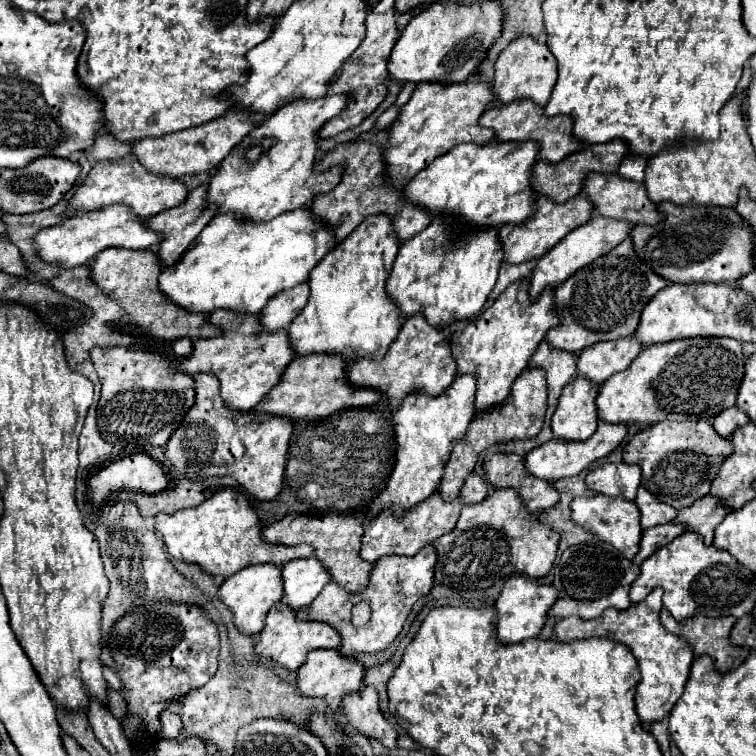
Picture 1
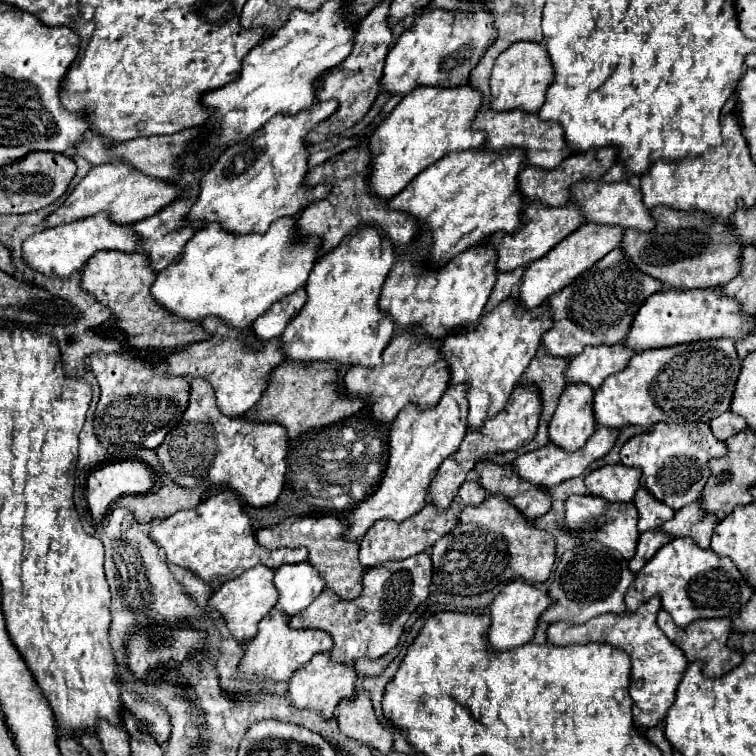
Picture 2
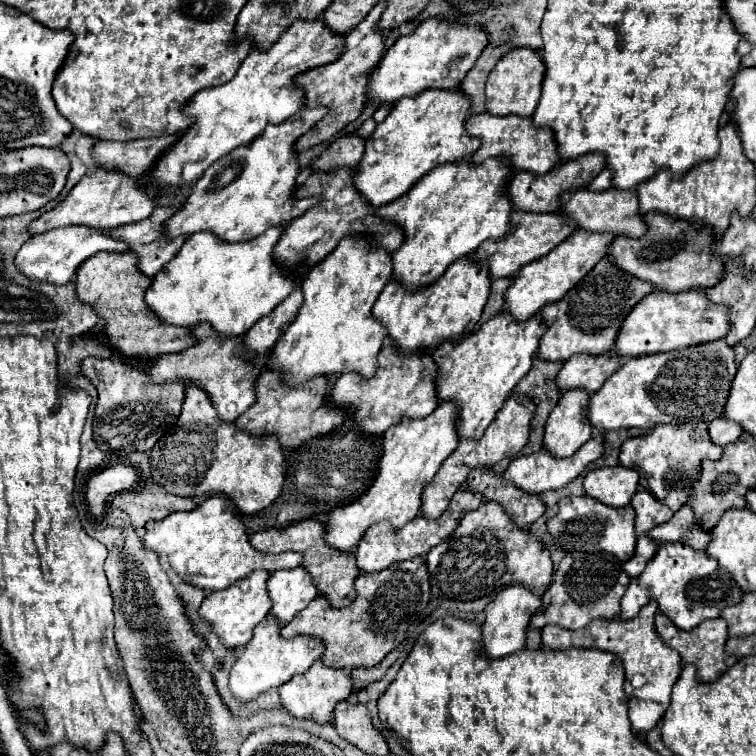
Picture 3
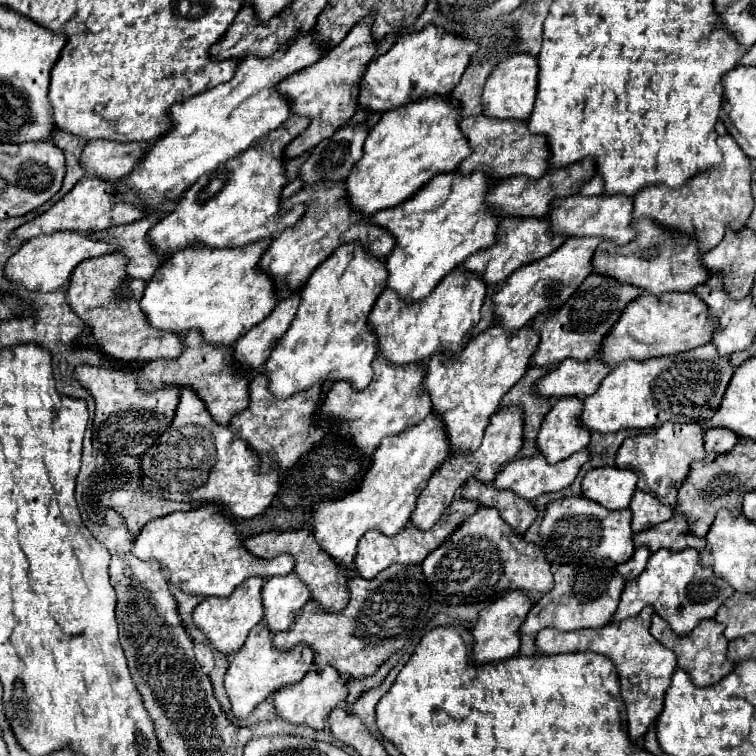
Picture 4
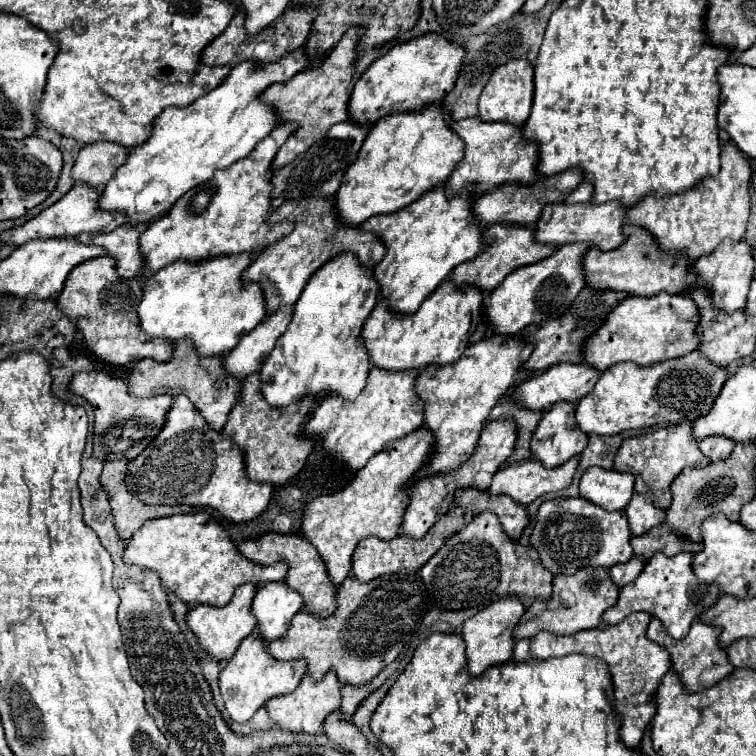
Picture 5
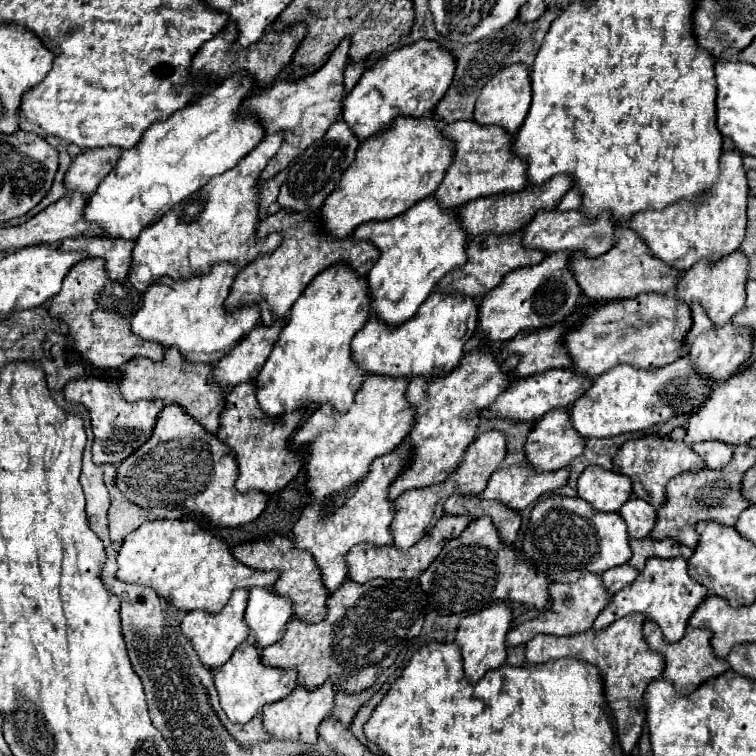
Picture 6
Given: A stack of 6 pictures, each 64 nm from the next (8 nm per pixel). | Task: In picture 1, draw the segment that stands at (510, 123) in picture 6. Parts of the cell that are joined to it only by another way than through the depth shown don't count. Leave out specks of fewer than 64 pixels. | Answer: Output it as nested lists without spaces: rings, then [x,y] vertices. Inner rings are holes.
[[[522,36],[516,38],[508,48],[504,48],[494,64],[494,82],[492,90],[498,104],[510,104],[514,100],[532,100],[536,106],[544,106],[548,96],[556,84],[556,58],[548,52],[548,46],[530,38]]]

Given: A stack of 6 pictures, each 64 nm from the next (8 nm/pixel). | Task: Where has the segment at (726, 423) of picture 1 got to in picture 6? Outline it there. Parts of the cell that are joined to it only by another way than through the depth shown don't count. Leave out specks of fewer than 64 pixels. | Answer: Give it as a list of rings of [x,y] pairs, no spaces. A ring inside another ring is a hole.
[[[714,440],[694,444],[692,448],[694,448],[696,454],[706,462],[706,468],[710,468],[710,470],[712,470],[712,468],[714,468],[714,470],[724,468],[724,466],[730,462],[732,452],[734,452],[734,448],[728,448],[728,444],[720,444],[720,442],[714,442]]]

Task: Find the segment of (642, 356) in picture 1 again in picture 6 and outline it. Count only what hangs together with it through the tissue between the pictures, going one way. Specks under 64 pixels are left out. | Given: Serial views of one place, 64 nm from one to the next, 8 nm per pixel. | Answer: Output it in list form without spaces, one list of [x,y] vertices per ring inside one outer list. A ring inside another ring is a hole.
[[[678,358],[664,368],[648,372],[624,364],[620,368],[612,368],[612,372],[606,372],[604,376],[598,376],[568,414],[572,428],[582,438],[612,438],[626,432],[650,430],[680,412],[696,412],[710,396],[710,392],[702,390],[700,380],[696,380],[696,376],[692,376],[692,368],[688,368],[688,358]]]

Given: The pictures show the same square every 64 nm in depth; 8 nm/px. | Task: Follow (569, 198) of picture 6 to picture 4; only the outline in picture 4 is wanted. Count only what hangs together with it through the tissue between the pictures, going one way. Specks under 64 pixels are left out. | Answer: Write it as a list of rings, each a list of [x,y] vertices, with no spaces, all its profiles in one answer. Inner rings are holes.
[[[594,176],[590,182],[586,182],[580,192],[580,196],[598,196],[600,194],[600,176]]]

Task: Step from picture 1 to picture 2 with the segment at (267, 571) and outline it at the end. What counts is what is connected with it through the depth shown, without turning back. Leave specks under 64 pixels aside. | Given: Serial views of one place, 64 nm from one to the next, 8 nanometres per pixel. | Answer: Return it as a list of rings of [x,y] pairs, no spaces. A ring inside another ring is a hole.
[[[256,566],[256,568],[250,568],[244,576],[230,580],[228,584],[222,584],[210,596],[208,606],[224,618],[226,628],[232,632],[232,638],[236,642],[252,640],[252,636],[256,636],[256,624],[274,608],[276,588],[272,588],[272,576],[274,576],[274,570],[264,568],[264,566]]]

